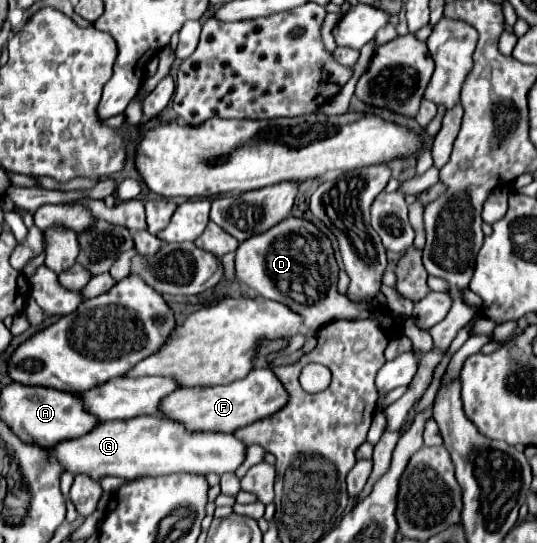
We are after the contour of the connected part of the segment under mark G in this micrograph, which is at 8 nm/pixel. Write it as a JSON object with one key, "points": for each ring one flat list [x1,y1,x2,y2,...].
{"points":[[132,417,128,421,106,421,104,425,96,425,92,431,88,431,82,437,68,439,58,443,48,451,48,457,54,457,64,471,70,471,72,475,88,475,94,481,100,481,102,477,122,477,122,479,136,479,136,477,156,477,156,475,168,475,168,473,232,473,240,467,244,461,246,445,240,443,232,433,188,433,184,425,174,421,164,421,162,417]]}

